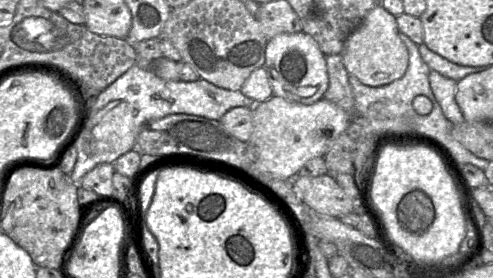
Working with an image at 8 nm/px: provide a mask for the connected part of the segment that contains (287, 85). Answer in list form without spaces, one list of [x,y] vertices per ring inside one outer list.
[[[304,32],[279,34],[268,40],[264,68],[274,95],[290,102],[313,104],[323,99],[328,89],[326,56],[315,39]]]

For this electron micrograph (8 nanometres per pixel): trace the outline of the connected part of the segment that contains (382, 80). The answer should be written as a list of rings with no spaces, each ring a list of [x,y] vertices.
[[[381,4],[371,10],[351,33],[341,56],[347,72],[370,87],[386,86],[402,78],[409,62],[408,50],[400,39],[396,17]]]

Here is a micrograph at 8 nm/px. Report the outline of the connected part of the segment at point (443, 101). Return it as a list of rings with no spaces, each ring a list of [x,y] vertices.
[[[431,70],[429,73],[429,83],[433,94],[440,104],[445,117],[454,125],[466,121],[455,99],[457,82],[435,70]]]

